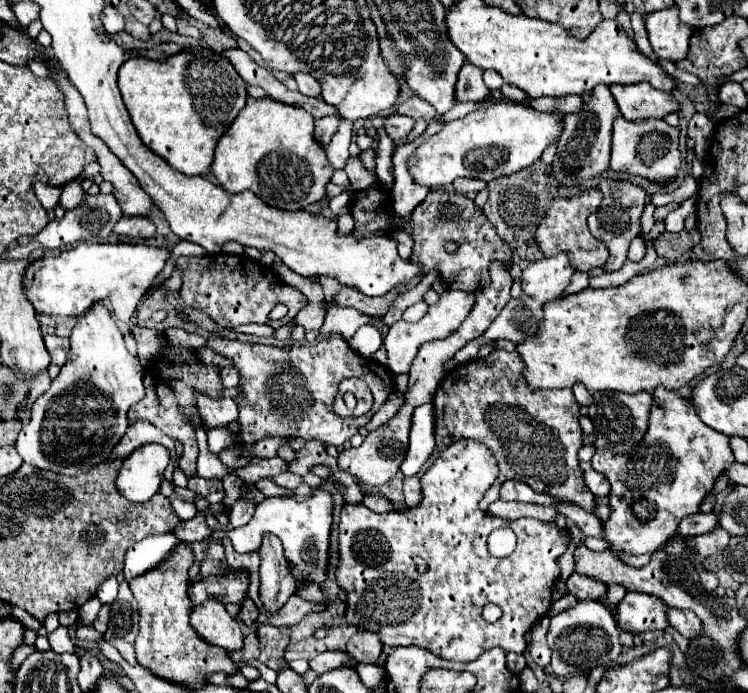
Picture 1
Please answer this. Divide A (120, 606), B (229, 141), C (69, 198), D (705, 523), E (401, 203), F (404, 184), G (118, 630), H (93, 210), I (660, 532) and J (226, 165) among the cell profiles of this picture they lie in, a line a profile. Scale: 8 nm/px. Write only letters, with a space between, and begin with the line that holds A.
A G
B J
C
D
E F
H
I

